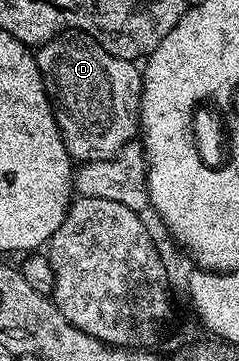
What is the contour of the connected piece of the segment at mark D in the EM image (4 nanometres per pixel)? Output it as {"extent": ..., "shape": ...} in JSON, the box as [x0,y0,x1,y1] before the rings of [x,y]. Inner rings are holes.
{"extent":[34,32,142,163],"shape":[[[70,32],[65,36],[56,37],[52,41],[46,42],[42,46],[37,47],[34,59],[40,68],[40,76],[44,80],[46,95],[50,101],[50,107],[54,113],[56,124],[62,133],[62,139],[66,145],[66,151],[70,153],[71,159],[73,159],[75,163],[108,162],[112,158],[119,157],[122,149],[127,146],[129,142],[133,142],[139,137],[140,115],[142,112],[142,72],[137,61],[129,62],[120,56],[112,56],[112,52],[104,52],[104,48],[100,48],[100,44],[96,41],[96,39],[89,38],[88,35],[79,34],[77,32]]]}

